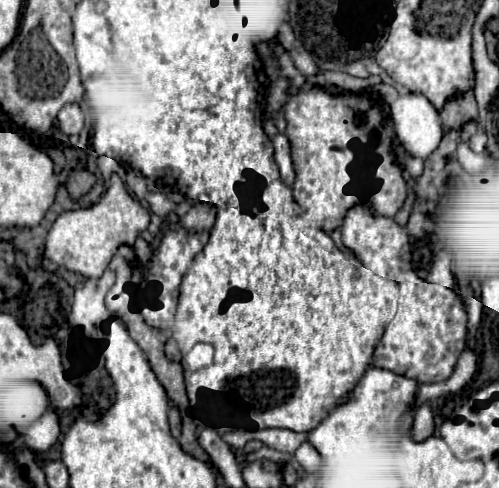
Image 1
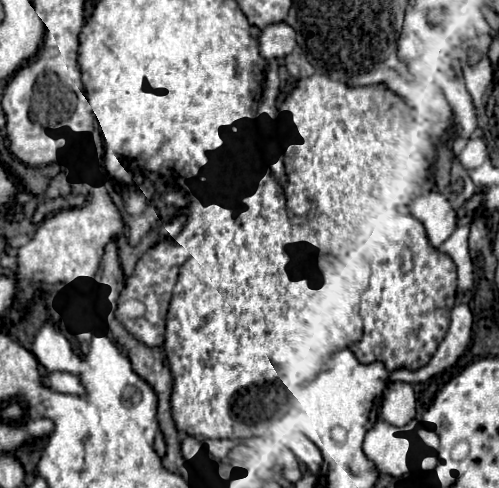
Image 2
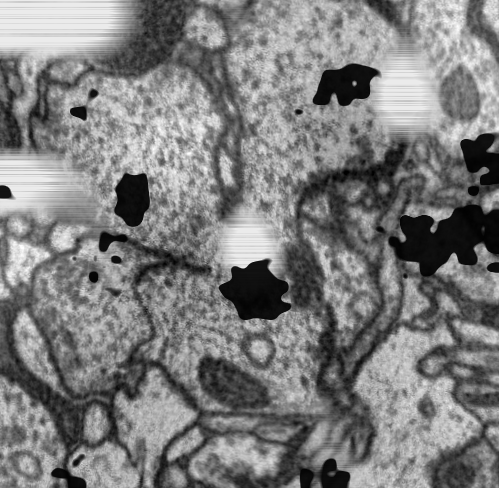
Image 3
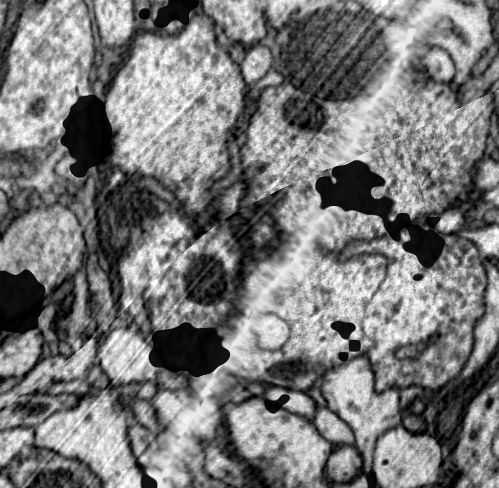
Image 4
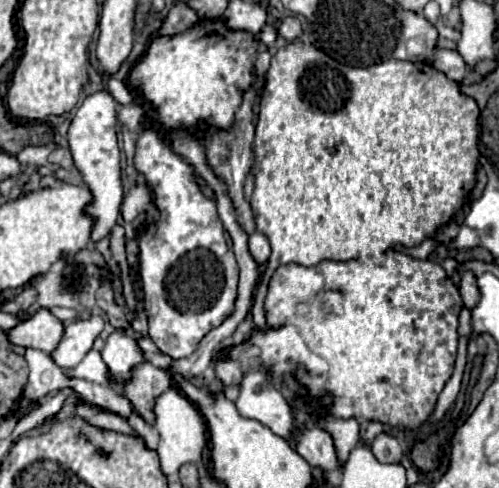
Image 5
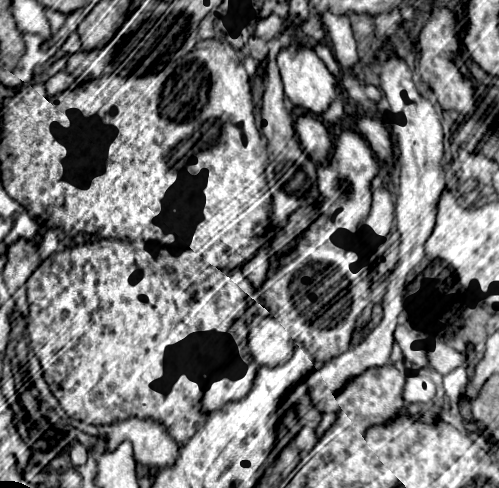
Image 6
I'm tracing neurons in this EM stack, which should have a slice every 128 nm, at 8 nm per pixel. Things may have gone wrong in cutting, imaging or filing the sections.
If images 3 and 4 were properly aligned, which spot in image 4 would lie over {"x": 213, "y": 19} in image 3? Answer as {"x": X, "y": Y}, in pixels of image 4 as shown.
{"x": 254, "y": 60}

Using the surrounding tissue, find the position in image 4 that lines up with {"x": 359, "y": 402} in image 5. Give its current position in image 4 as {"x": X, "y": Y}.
{"x": 387, "y": 382}

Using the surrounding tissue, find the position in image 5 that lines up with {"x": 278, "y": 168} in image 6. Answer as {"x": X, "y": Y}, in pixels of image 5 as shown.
{"x": 237, "y": 152}

